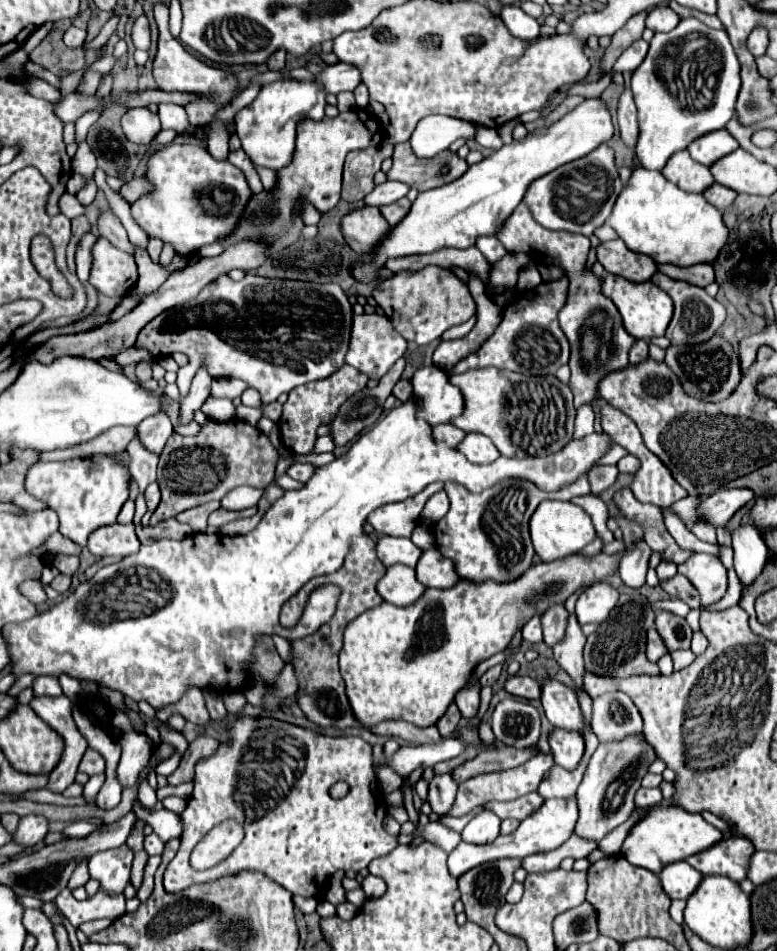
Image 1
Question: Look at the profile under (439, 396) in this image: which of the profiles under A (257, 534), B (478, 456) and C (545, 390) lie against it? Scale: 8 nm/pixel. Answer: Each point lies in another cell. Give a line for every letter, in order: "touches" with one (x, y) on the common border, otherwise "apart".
A: touches (418, 411)
B: apart
C: touches (462, 396)

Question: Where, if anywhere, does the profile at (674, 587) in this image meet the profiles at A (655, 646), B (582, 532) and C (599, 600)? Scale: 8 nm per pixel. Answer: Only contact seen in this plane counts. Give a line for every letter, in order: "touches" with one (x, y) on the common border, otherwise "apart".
A: apart
B: apart
C: apart

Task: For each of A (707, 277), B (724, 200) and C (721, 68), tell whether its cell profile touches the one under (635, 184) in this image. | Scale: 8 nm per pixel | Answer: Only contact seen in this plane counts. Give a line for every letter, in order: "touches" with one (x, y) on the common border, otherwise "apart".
A: touches (683, 266)
B: touches (710, 203)
C: touches (650, 169)

